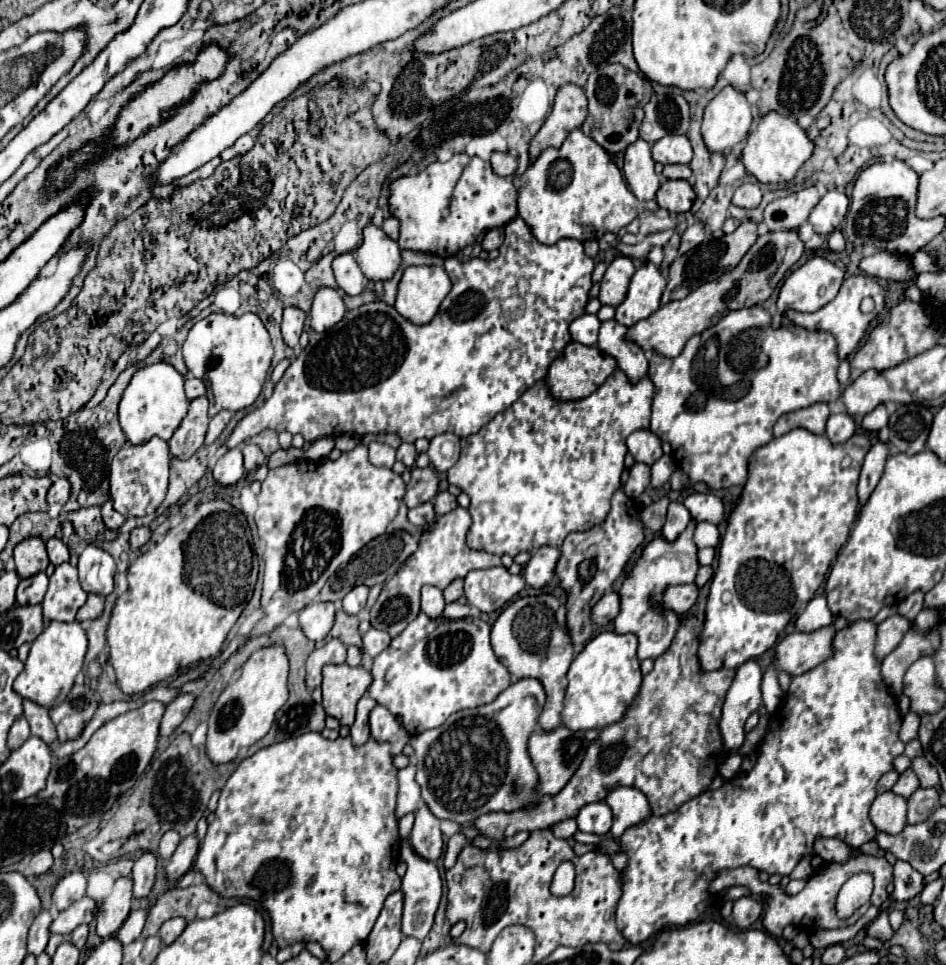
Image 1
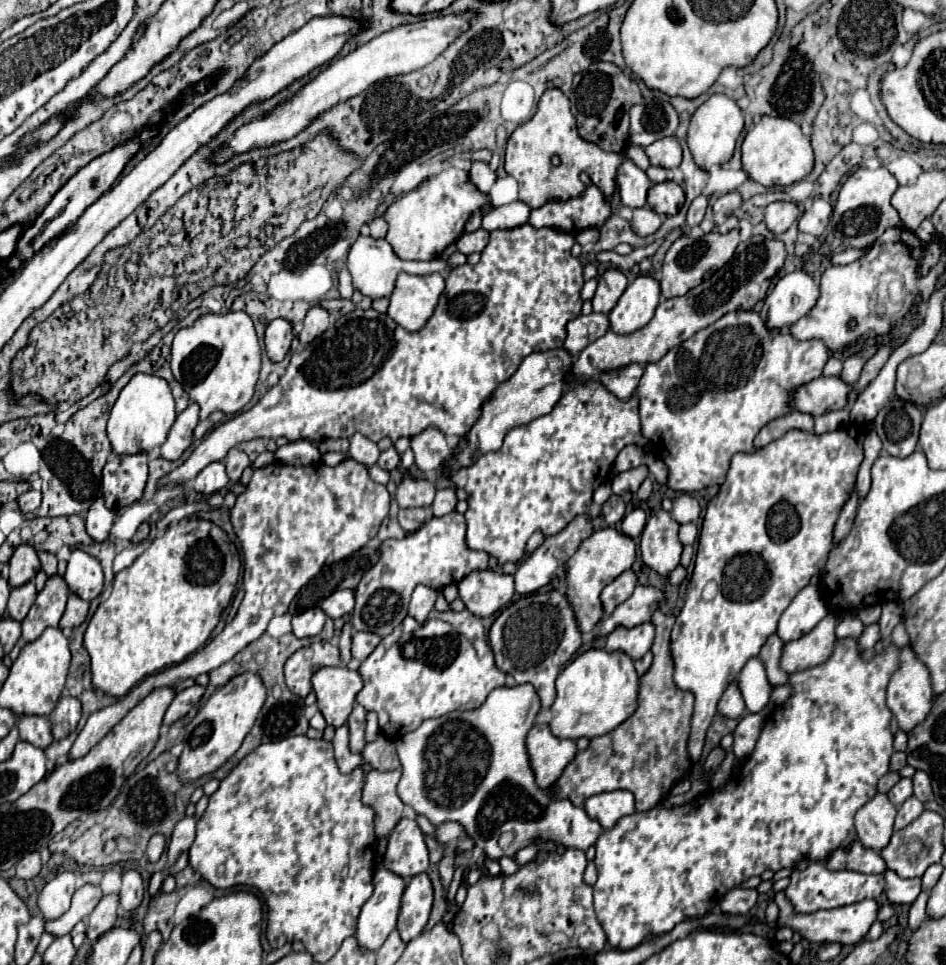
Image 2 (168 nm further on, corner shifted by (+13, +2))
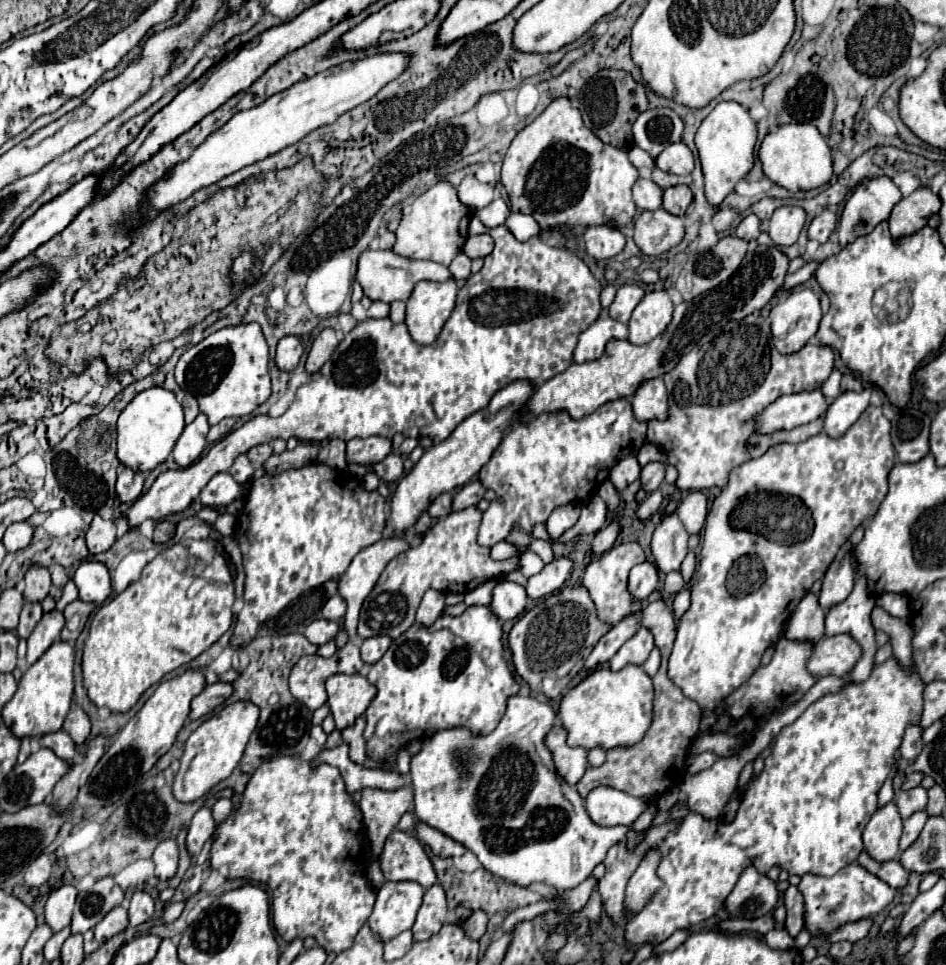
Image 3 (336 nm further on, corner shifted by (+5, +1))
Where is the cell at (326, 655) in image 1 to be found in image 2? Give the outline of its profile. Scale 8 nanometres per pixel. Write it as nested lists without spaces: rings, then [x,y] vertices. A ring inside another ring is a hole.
[[[327,640],[313,642],[297,650],[285,662],[285,682],[289,690],[301,698],[311,692],[311,676],[323,666],[339,666],[339,648]]]

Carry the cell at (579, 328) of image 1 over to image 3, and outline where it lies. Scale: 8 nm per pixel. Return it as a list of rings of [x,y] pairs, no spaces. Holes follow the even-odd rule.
[[[599,317],[587,331],[579,335],[579,343],[573,355],[575,363],[599,359],[611,339],[627,339],[627,325],[611,317]]]

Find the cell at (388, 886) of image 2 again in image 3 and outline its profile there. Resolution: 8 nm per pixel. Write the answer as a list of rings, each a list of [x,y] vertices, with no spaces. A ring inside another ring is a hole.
[[[387,881],[377,891],[377,901],[369,917],[369,927],[377,939],[389,941],[411,929],[421,907],[425,889],[415,881]]]

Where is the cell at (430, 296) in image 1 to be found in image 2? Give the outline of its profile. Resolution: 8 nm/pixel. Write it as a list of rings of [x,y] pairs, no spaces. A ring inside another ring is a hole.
[[[401,272],[391,294],[391,304],[387,314],[405,330],[417,332],[433,314],[439,294],[445,288],[441,274],[431,276],[411,276]]]

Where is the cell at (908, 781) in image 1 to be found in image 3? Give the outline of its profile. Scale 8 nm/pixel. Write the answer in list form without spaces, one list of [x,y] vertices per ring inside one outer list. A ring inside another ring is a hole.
[[[915,787],[911,791],[901,791],[895,797],[895,805],[903,819],[911,817],[911,813],[923,811],[927,807],[927,791],[923,787]]]

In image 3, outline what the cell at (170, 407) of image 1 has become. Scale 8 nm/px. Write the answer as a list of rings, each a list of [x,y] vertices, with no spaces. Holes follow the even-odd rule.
[[[151,387],[139,393],[119,415],[117,459],[135,471],[149,473],[169,457],[183,427],[183,407],[175,399],[175,395],[163,387]]]

